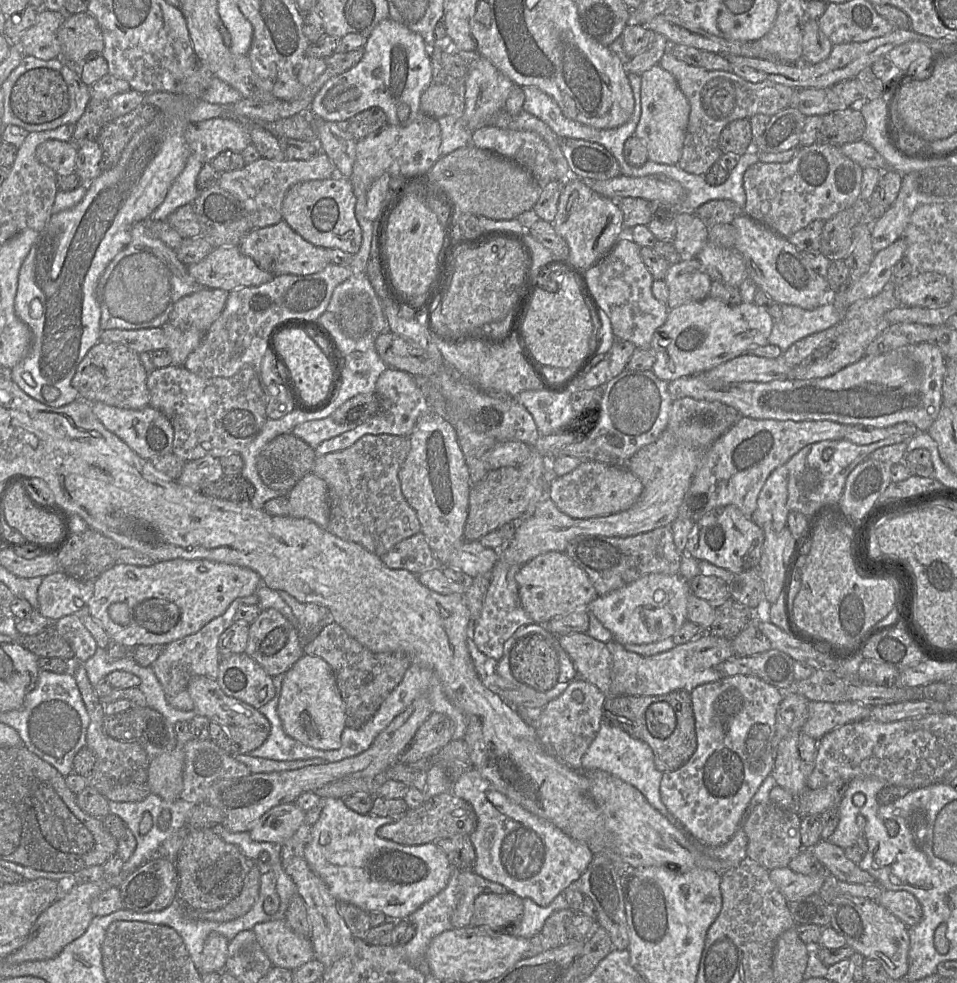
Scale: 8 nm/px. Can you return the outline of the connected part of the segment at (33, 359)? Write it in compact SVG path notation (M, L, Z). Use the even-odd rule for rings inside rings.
M198 64L196 69L188 77L183 79L175 92L177 100L172 100L171 107L168 112L162 112L155 117L155 119L147 126L140 129L129 141L123 150L118 162L110 169L102 171L98 177L87 184L87 191L83 199L73 208L61 211L57 214L52 214L44 229L39 233L35 243L32 245L29 254L25 258L19 272L17 292L14 301L14 308L16 315L26 323L33 333L33 344L28 355L11 369L11 379L30 397L49 407L62 407L79 397L79 392L72 386L71 381L76 373L77 367L87 352L99 341L100 328L100 307L98 305L95 290L97 283L103 274L104 270L112 259L130 242L132 226L138 222L146 220L152 212L163 202L172 182L184 169L189 155L192 153L185 138L186 127L189 124L187 121L187 108L189 103L202 99L202 95L207 89L211 79L212 72L203 64ZM44 386L54 386L60 390L60 396L54 401L46 400L42 395L42 388Z

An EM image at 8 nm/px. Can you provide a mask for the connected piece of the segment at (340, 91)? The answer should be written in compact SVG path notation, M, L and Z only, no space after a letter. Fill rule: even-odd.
M389 17L373 29L364 45L364 50L364 55L357 65L332 77L322 86L311 103L310 112L314 114L314 117L325 121L339 122L347 121L371 107L379 107L387 116L389 125L411 124L422 114L420 97L432 83L430 48L421 35Z

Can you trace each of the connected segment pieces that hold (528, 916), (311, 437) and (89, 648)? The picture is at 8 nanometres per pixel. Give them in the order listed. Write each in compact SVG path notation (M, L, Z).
M563 893L557 895L547 906L540 906L530 898L523 899L523 906L524 912L519 923L503 932L531 939L541 932L544 923L554 912L569 908Z
M332 417L306 421L293 429L293 434L315 449L321 442L349 431L350 424L339 424Z
M70 614L51 621L51 624L71 646L77 662L84 663L93 656L97 643L79 615Z

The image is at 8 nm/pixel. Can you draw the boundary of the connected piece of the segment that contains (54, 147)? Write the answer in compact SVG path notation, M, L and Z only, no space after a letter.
M47 140L36 149L36 158L56 175L75 172L77 146L73 142Z

